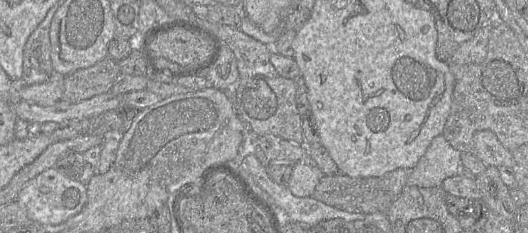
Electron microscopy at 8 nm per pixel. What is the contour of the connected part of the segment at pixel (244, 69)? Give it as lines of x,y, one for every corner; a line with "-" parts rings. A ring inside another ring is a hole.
202,22
234,54
239,80
254,77
277,77
278,73
270,62
272,47
243,33
238,27

